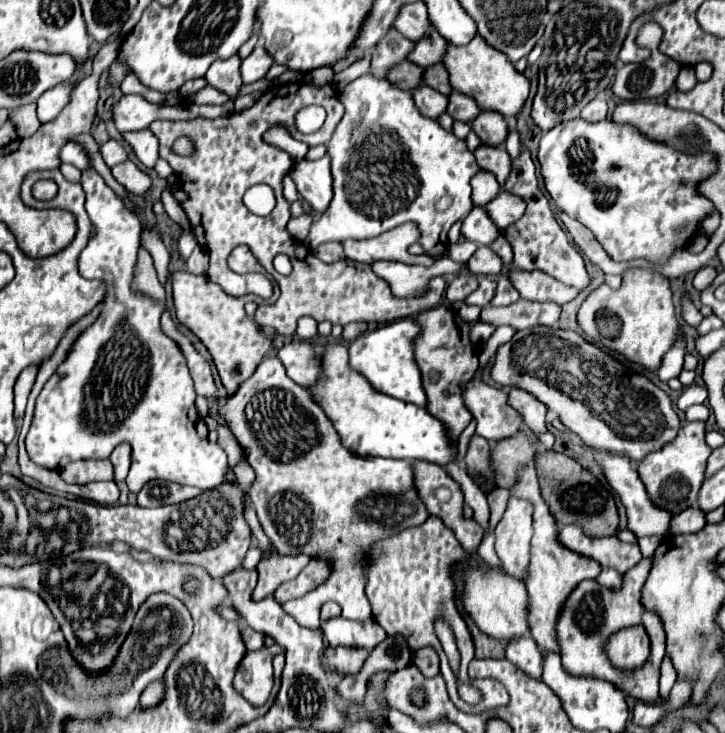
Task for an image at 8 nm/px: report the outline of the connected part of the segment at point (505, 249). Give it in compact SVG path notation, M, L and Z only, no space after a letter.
M504 232L498 234L498 238L490 244L490 248L492 248L498 256L502 256L504 264L508 264L508 262L512 260L512 248L510 248L510 242L508 242L508 238L504 236Z

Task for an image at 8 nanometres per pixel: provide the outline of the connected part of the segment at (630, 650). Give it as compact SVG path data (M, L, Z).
M626 628L626 632L618 632L610 644L606 644L606 652L614 660L618 668L636 668L638 664L646 662L650 656L650 640L646 640L644 628Z

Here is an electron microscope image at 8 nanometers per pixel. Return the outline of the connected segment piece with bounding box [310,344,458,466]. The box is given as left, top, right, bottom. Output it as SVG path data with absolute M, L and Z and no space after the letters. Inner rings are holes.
M328 344L326 346L326 352L322 356L322 374L324 374L324 378L320 378L318 384L314 384L310 390L312 390L314 398L318 400L318 404L322 404L324 412L334 422L334 428L338 430L342 444L346 448L350 448L354 454L402 458L402 460L426 460L426 462L434 462L440 466L456 460L458 450L454 444L450 444L450 436L446 432L446 426L440 420L436 420L434 416L430 416L430 412L426 408L396 400L392 396L386 396L386 394L374 390L372 384L368 384L368 380L362 374L358 374L354 368L350 368L348 350L342 344Z

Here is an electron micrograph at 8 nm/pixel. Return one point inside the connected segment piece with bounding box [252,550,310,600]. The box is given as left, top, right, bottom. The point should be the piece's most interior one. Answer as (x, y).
(274, 569)

